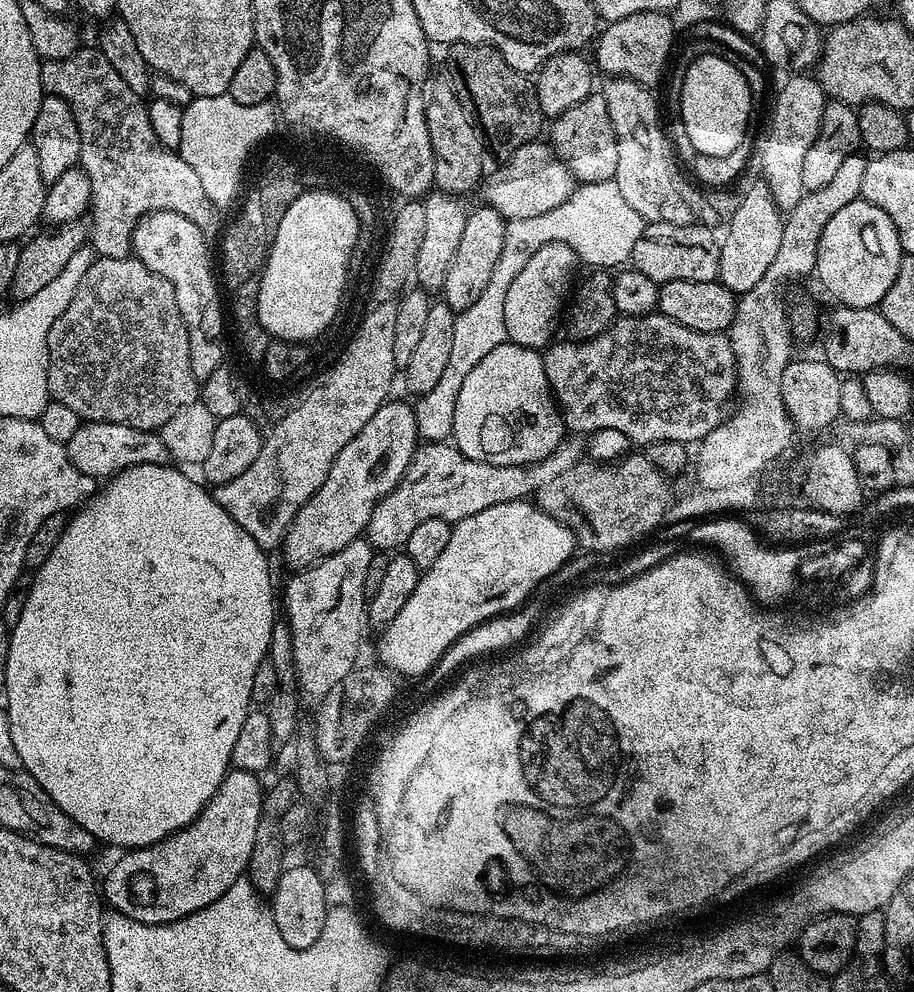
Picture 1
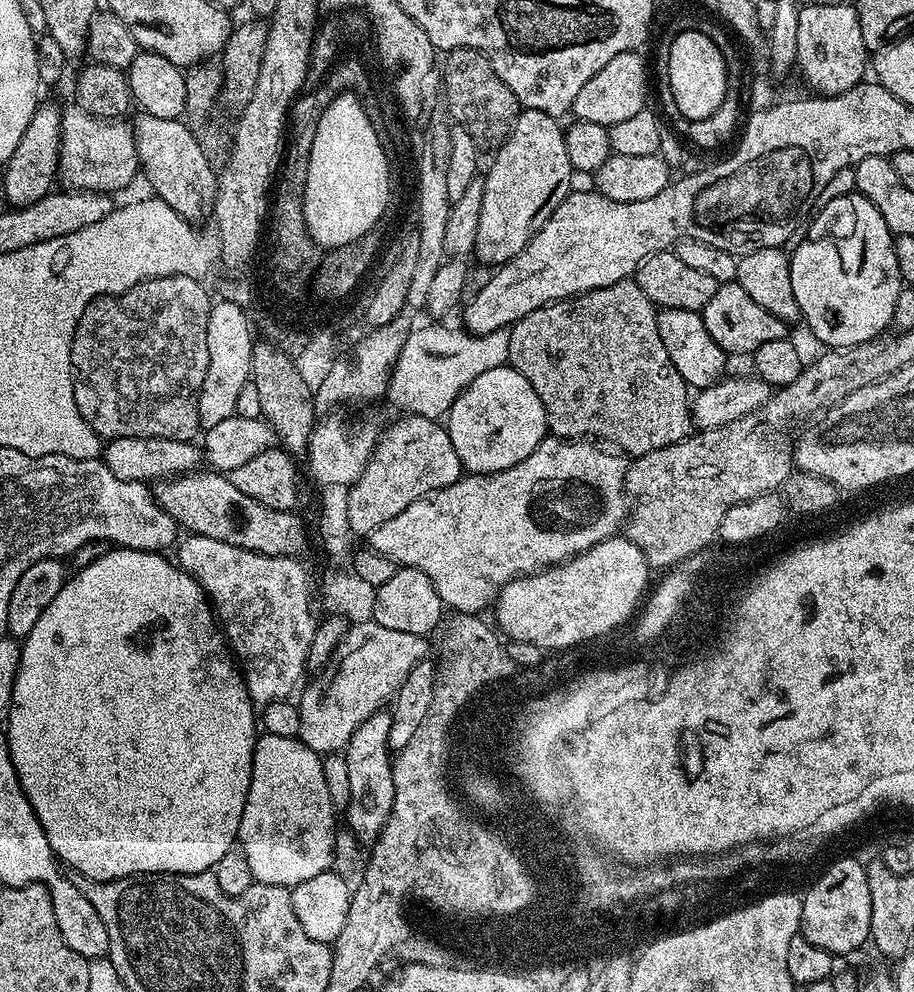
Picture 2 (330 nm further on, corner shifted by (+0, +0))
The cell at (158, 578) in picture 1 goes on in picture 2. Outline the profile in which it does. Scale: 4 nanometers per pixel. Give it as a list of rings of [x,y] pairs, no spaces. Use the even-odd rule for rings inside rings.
[[[112,546],[109,547],[106,554],[102,554],[102,558],[97,560],[89,559],[87,561],[88,565],[77,576],[75,573],[71,578],[64,581],[62,590],[58,590],[58,594],[50,602],[50,606],[46,606],[46,610],[42,610],[42,618],[38,618],[38,622],[34,622],[34,630],[30,630],[30,634],[23,637],[20,645],[20,665],[14,682],[14,698],[6,721],[6,727],[8,727],[6,729],[8,753],[14,762],[16,776],[24,788],[26,798],[46,834],[48,845],[51,846],[52,853],[56,856],[57,861],[64,866],[69,864],[69,869],[72,872],[81,872],[83,876],[91,880],[117,880],[123,876],[135,876],[141,872],[206,872],[215,869],[217,862],[226,853],[233,851],[234,845],[237,843],[239,824],[242,822],[243,808],[247,802],[247,792],[250,790],[252,753],[258,739],[257,709],[254,707],[252,699],[248,697],[243,675],[228,647],[227,640],[224,638],[221,625],[218,623],[218,617],[208,597],[204,595],[204,589],[201,588],[200,583],[189,572],[185,572],[179,564],[173,562],[169,557],[168,561],[164,556],[167,555],[160,552],[143,552],[138,548]]]

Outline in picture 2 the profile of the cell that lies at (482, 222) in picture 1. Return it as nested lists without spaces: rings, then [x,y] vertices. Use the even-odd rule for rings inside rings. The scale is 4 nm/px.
[[[524,108],[512,132],[501,148],[495,149],[496,161],[488,168],[488,178],[483,179],[482,214],[478,214],[478,236],[476,238],[475,259],[481,265],[499,266],[513,260],[530,238],[547,222],[553,210],[573,191],[574,169],[570,154],[566,154],[566,140],[561,121],[542,110]]]

